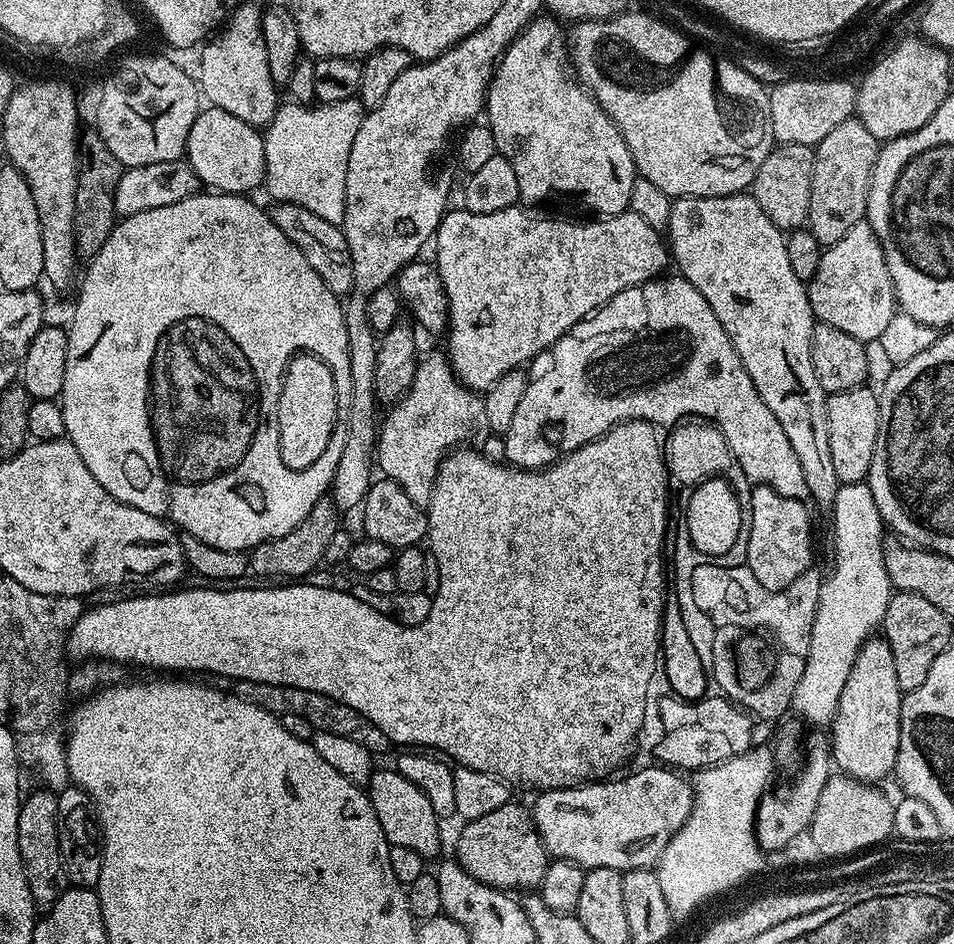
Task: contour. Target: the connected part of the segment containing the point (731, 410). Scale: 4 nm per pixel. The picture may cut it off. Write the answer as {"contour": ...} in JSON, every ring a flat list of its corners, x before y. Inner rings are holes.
{"contour":[[679,274,661,275,659,278,649,280,647,284,639,284,633,288,622,290,622,294,618,294,608,304,602,308,597,308,591,316,588,317,590,322,590,360,584,366,576,366,576,354,572,358,572,346,574,346,574,336,567,333,561,340,554,342,545,352,540,352,527,365,528,385,526,386,526,394,522,398,522,403,518,406,518,411,514,414,514,423,510,426,510,430,503,433,506,442,506,461,509,465,523,468,525,470,539,470,547,468,550,464,555,464,562,456,578,450,582,446,586,446,590,441,598,439,600,436,607,434,616,424,622,424,625,420,647,420,649,424,657,426,675,426,685,418,699,418,706,421,712,421,725,436,725,441,731,441,732,450,736,451,739,457,740,465,745,467,748,475,756,477,756,480,768,480,771,485,782,486,780,484,780,470,784,474,784,466,780,466,780,454,772,452,778,450,780,446,784,448,786,442,790,442,790,438,786,438,786,434,782,431,782,426,778,422,778,418,774,418,774,414,770,414,770,406,766,406,766,402,762,402,762,398,758,394,758,390,754,386,754,382,750,378,750,374,746,374,746,366,742,366,742,358,738,358,738,350,734,350,734,342,730,342,730,334,726,334,726,330,722,330,722,322,718,322,718,318,714,314,714,310,710,310,710,302,706,302,706,298,702,298,702,294,689,280,685,280]]}

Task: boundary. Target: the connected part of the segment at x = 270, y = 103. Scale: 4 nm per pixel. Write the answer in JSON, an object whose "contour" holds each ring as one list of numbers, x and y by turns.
{"contour":[[241,2,223,27,199,49,198,87,203,99,211,107,226,110,226,114,242,118,242,122,257,130,267,128,278,107,278,86,270,74,270,62,266,62,266,42,262,38,263,17,261,5]]}

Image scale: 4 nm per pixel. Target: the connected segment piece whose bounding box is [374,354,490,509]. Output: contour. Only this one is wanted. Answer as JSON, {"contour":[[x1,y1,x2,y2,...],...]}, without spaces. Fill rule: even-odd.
{"contour":[[447,355,428,356,419,361,414,374,414,382,410,390,402,399,387,409,388,417,382,420,376,437,375,463,378,465,387,479,394,481,402,490,406,490,410,502,414,502,419,508,427,509,432,501,432,491,436,485,436,475,440,464,449,452,459,449,461,446,479,446,490,435,486,422,486,406,483,399,473,389,460,383,456,371,452,368,452,362]]}

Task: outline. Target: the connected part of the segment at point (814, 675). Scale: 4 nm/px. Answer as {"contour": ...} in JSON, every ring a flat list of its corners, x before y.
{"contour":[[868,483,841,484,832,503,830,515,832,515,832,552,836,557,832,560,832,573,828,577,825,575,820,585,820,597,814,614,806,666,794,690,790,705,793,713,804,712,805,718,813,720,816,723,813,725,816,726,831,725,838,710,838,698,842,698,842,686,846,686,846,678,850,678,850,670,860,657,864,643,875,633,872,632,875,628,877,631,881,627,886,606,894,591,884,561,886,525,880,518,878,506,874,506,874,494,870,494]]}

